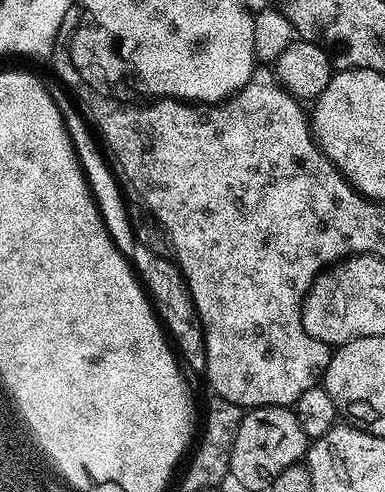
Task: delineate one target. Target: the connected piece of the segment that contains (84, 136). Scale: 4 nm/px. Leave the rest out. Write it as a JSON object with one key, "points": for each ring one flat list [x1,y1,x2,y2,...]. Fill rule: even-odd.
{"points":[[62,85,50,87,50,96,56,105,56,109,60,109,64,125,68,129,70,139,74,143,74,152,78,155,78,161,82,164,82,172,86,174,86,179,90,183,90,189,94,192,94,200,98,202,98,210,102,213,102,220,106,223,106,228,110,236,114,238,114,243,122,250,122,254,130,260,131,264,144,276,145,282,152,286,158,287,158,299,156,298,156,314,169,338,172,340,173,346,176,348,177,354,180,356,181,362,187,368,198,373,205,372,206,369,206,338,202,332,202,322,198,316,196,305,192,301,190,292,185,286,178,285,175,289,170,283,162,283,162,275,158,272,158,259,150,251,138,247,138,243,134,240,134,231,130,228,130,219,126,216,126,207,122,204,122,191,118,188,118,183,114,180,115,172,112,170,111,164,108,162,107,156,100,150,99,144,96,142,95,136,92,134,92,127,80,112,74,108,72,100,66,96,67,88]]}

